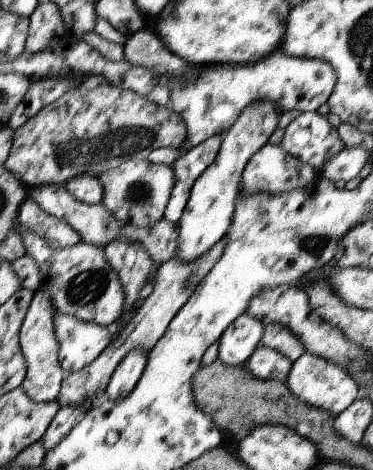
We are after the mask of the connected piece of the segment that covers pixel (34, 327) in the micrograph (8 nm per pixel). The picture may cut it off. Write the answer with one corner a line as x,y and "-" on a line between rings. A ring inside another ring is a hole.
38,288
32,294
32,304
29,306
20,332
21,349
28,363
27,375
21,387
34,402
50,402
56,399
58,394
61,394
61,384
65,380
66,374
61,366
54,314
56,310
50,296
44,288

